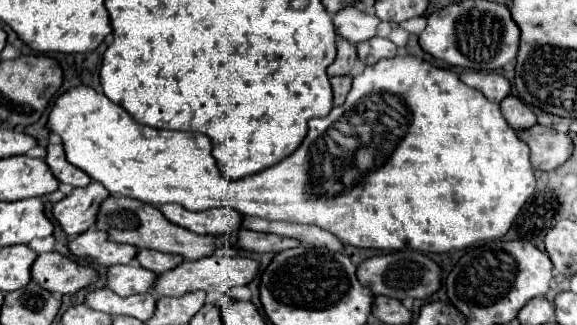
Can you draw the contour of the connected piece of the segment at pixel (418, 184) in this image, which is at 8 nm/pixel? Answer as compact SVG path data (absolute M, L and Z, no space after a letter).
M394 56L388 60L376 62L374 66L366 66L364 72L354 76L352 90L348 92L346 102L342 106L334 106L324 118L312 118L308 122L310 130L294 154L290 154L288 158L284 158L276 166L266 168L264 172L244 176L236 182L228 180L218 170L214 158L210 156L210 150L212 150L210 138L206 138L204 134L170 132L170 130L166 132L166 130L154 130L154 128L142 126L122 106L114 104L104 92L98 92L90 86L76 86L76 88L66 90L54 102L54 106L48 114L46 128L48 128L48 132L60 136L66 160L72 166L84 170L92 180L100 182L108 192L120 192L122 196L130 196L130 198L142 200L146 204L170 204L172 202L172 204L186 206L188 210L208 210L208 208L224 206L224 208L232 208L232 210L240 212L242 216L258 216L258 218L266 218L270 221L296 222L296 224L314 224L314 226L320 226L322 230L328 230L330 234L334 234L342 244L346 244L346 246L350 244L354 248L372 248L372 250L412 248L412 250L420 250L420 252L442 254L442 252L450 252L450 250L462 250L478 240L502 238L508 232L518 210L534 194L534 186L536 186L534 172L532 172L532 166L528 160L528 146L518 140L516 132L510 130L510 126L506 126L506 120L502 118L500 106L494 102L486 102L486 98L482 98L482 94L478 94L478 90L468 88L466 84L458 82L458 74L454 70L436 68L430 62L414 58L414 56Z

